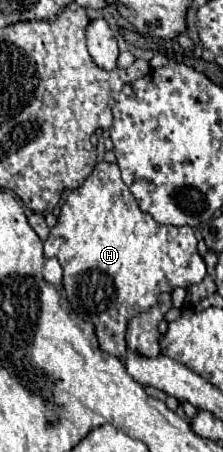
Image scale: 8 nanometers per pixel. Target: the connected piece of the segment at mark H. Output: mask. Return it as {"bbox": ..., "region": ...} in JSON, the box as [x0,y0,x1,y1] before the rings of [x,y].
{"bbox":[45,161,205,361],"region":[[[101,161],[85,183],[71,191],[65,205],[61,207],[57,225],[51,229],[45,241],[45,257],[57,257],[63,267],[63,287],[69,305],[77,317],[93,323],[99,347],[121,361],[127,355],[123,333],[135,313],[143,313],[157,303],[161,293],[171,293],[175,287],[189,287],[201,283],[205,277],[205,263],[197,253],[197,239],[189,225],[159,225],[149,213],[139,209],[139,203],[121,179],[117,163]]]}

